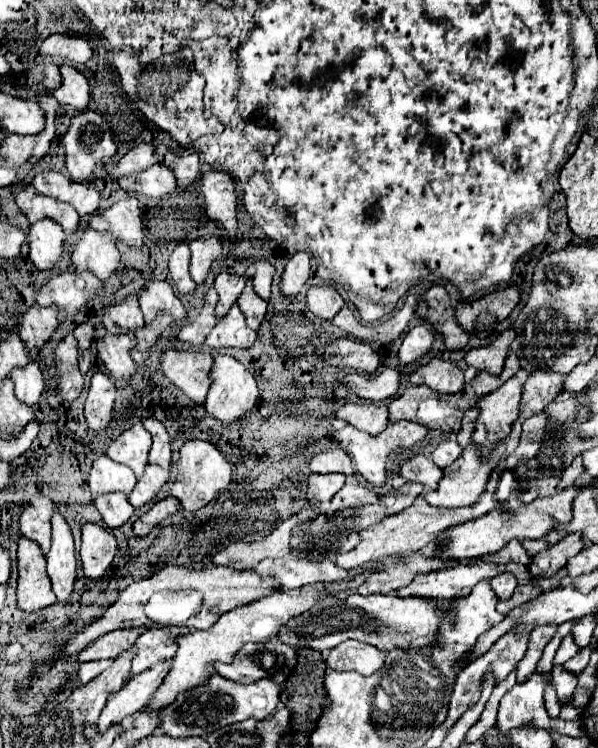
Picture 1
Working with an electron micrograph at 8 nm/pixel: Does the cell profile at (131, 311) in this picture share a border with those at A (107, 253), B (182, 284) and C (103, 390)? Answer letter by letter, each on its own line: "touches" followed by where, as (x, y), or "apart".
A: apart
B: apart
C: apart

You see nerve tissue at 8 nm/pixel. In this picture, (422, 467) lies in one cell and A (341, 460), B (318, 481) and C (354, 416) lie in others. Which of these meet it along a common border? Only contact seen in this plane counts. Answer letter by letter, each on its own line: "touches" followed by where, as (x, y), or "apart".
A: apart
B: apart
C: apart

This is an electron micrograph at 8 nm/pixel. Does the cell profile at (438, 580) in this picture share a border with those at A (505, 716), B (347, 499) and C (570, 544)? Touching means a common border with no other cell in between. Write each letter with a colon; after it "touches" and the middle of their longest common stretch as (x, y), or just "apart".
A: apart
B: apart
C: touches (529, 571)

